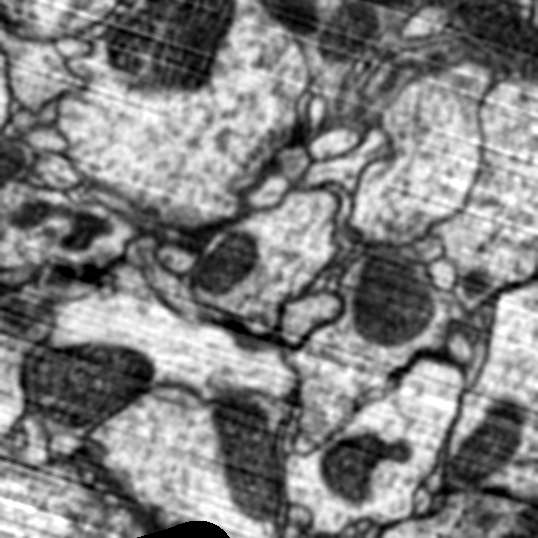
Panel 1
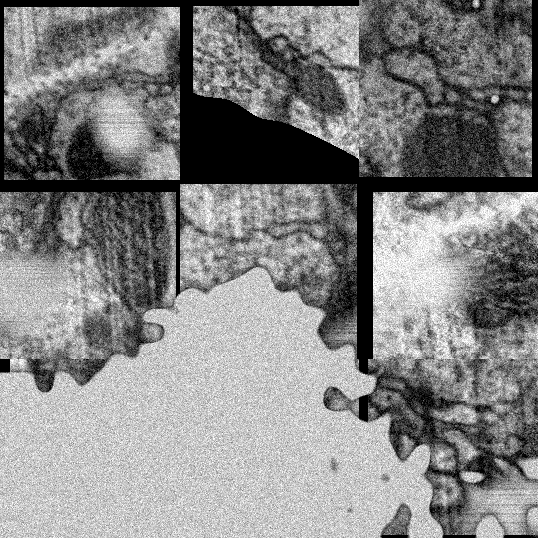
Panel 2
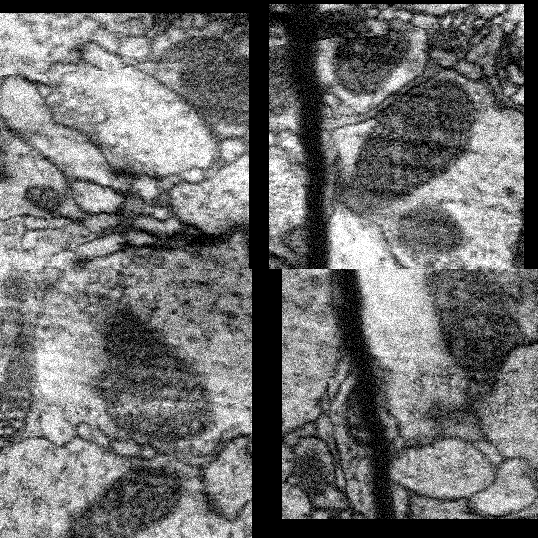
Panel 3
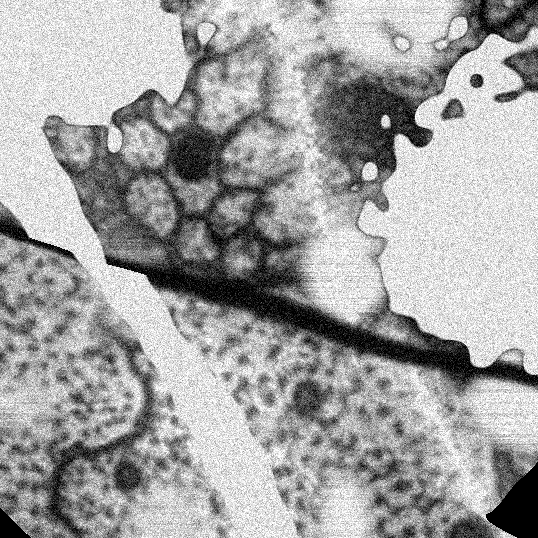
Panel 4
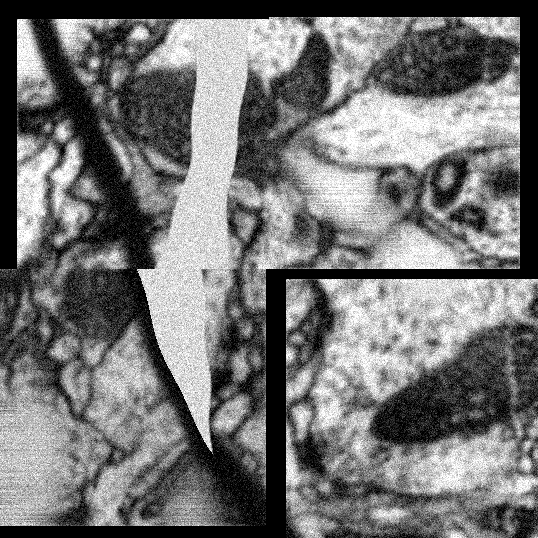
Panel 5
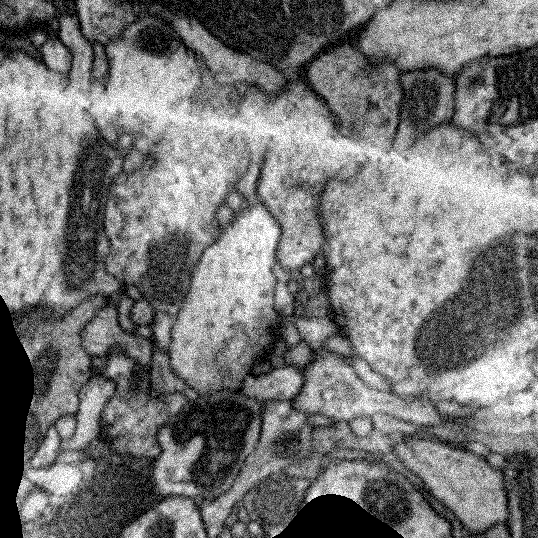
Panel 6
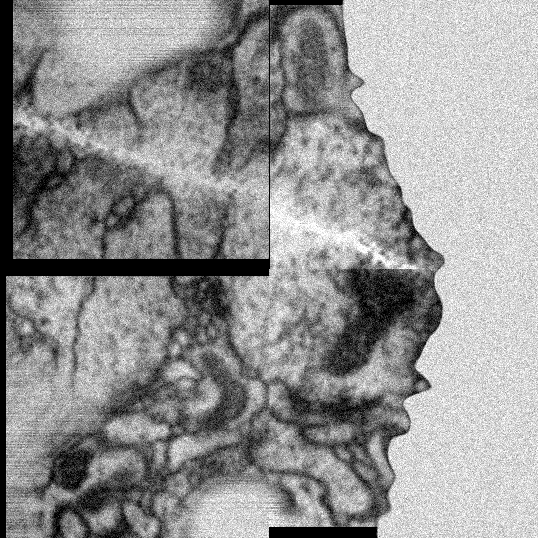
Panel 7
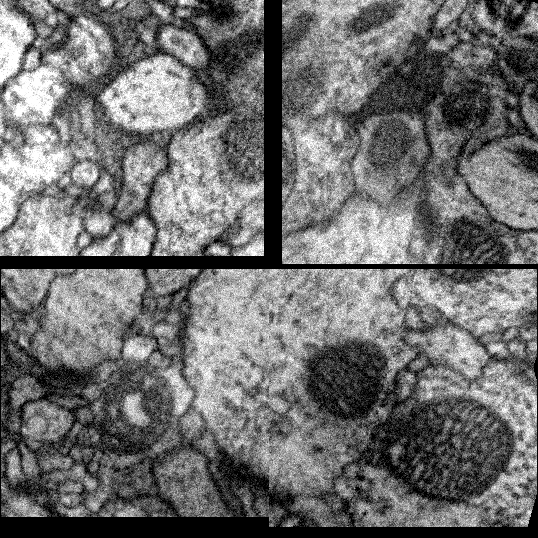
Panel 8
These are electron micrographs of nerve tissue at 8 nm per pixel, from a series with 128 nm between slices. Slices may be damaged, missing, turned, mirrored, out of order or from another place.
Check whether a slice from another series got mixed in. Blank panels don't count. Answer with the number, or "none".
4

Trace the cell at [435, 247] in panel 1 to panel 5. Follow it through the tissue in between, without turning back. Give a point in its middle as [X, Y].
[75, 382]

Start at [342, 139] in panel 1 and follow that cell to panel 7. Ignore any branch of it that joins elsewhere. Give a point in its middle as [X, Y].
[120, 430]

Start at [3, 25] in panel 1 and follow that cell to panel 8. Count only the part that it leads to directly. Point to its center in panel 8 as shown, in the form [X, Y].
[446, 345]

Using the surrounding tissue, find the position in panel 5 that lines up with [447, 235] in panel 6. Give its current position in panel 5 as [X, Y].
[432, 307]

